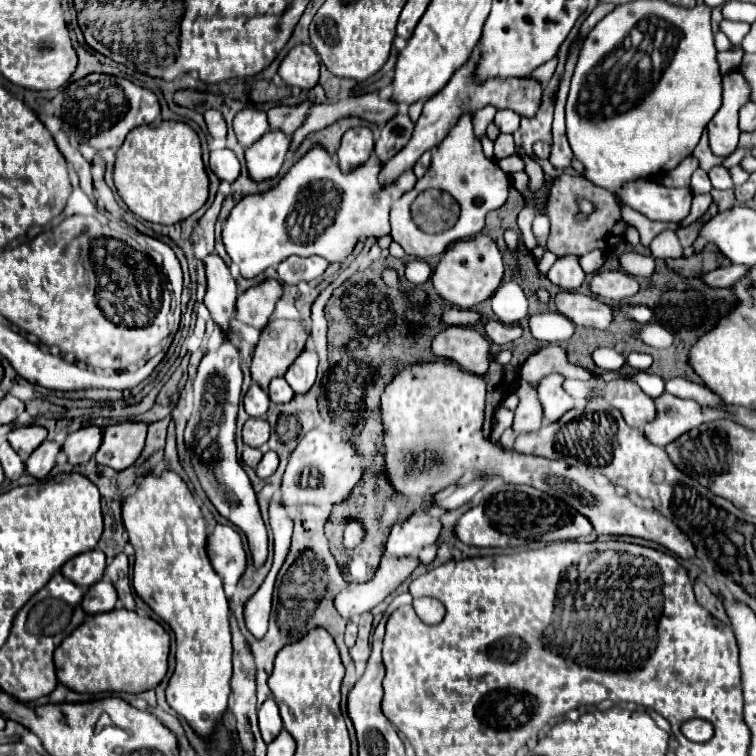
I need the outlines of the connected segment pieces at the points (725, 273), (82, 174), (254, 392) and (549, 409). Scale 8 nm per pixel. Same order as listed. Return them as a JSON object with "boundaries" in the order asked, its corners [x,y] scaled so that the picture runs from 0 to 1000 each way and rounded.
{"boundaries":[[[[963,352],[963,354],[947,354],[937,362],[931,362],[926,370],[942,381],[966,381],[976,368],[981,368],[989,360],[989,352]]],[[[77,175],[71,180],[71,185],[74,185],[79,201],[85,204],[85,209],[90,212],[90,217],[101,225],[101,230],[106,235],[106,249],[119,259],[122,257],[122,228],[119,228],[119,220],[122,217],[106,204],[106,198],[95,196],[95,190],[90,188],[90,180],[85,175]]],[[[333,505],[333,511],[328,513],[328,519],[323,524],[325,548],[333,550],[333,553],[347,553],[352,548],[352,542],[354,542],[354,534],[357,534],[354,521],[339,505]]],[[[728,495],[712,511],[712,529],[722,561],[738,558],[751,542],[759,540],[759,529],[743,516],[743,505],[746,500],[741,495]]]]}

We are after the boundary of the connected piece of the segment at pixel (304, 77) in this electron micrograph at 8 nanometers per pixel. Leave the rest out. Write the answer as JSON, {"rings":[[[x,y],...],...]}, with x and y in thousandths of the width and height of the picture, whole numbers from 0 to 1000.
{"rings":[[[394,58],[389,61],[368,90],[370,103],[381,114],[392,114],[397,119],[410,119],[423,101],[423,79],[413,61]]]}

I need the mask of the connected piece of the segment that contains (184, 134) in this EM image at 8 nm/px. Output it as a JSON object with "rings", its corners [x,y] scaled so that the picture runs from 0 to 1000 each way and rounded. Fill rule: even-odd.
{"rings":[[[204,161],[177,169],[153,204],[151,220],[153,251],[167,272],[188,291],[206,296],[233,296],[265,278],[275,265],[275,230],[267,214],[267,193],[262,177],[243,161]]]}

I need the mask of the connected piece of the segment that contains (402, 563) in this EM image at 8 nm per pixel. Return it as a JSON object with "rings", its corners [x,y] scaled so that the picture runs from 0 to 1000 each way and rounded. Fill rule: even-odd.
{"rings":[[[508,730],[500,757],[489,770],[474,772],[474,775],[458,775],[442,791],[442,802],[447,812],[458,820],[466,820],[492,807],[511,788],[516,788],[537,765],[542,765],[542,759],[553,749],[556,749],[556,741],[548,735],[519,735]]]}

